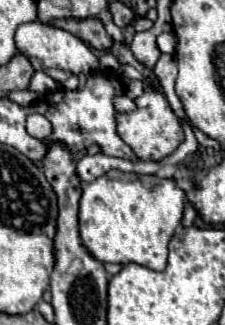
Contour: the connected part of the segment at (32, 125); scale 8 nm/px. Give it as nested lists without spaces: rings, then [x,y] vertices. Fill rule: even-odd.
[[[34,113],[34,115],[30,115],[30,117],[26,119],[26,131],[28,131],[32,137],[36,137],[36,139],[44,139],[46,135],[50,135],[52,125],[50,125],[50,121],[48,121],[44,115]]]

